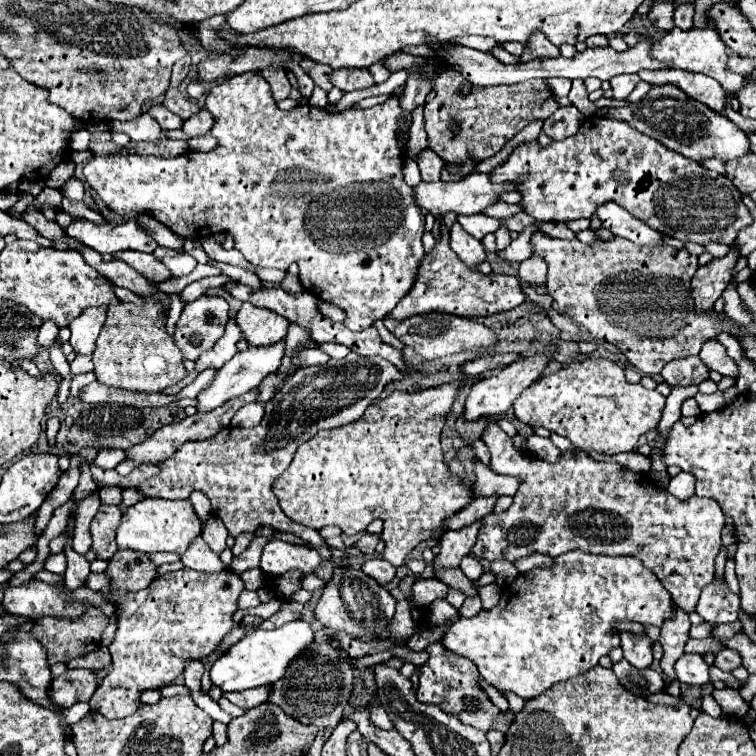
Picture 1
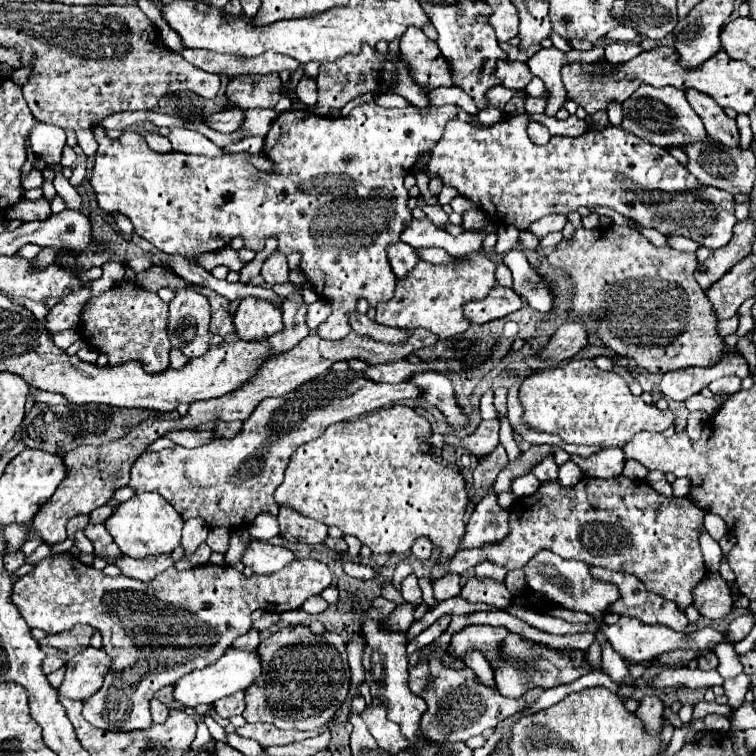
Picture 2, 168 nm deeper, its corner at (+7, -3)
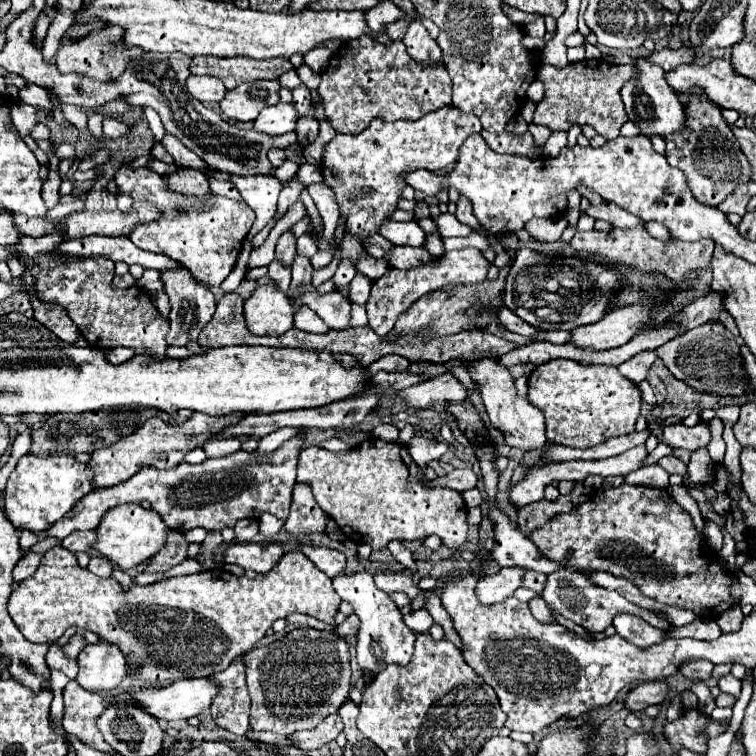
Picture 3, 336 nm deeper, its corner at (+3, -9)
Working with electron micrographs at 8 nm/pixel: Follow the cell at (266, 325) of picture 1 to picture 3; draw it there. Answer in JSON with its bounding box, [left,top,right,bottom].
[245,285,295,335]

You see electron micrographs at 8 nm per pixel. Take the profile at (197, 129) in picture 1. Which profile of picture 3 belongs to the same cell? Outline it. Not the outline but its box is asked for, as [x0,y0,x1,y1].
[253,103,297,135]

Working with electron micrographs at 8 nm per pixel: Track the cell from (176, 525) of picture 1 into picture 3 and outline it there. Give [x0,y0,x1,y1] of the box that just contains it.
[93,503,171,571]

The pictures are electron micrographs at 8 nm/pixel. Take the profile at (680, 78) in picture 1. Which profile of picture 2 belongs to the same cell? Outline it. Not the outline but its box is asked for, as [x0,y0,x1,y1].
[687,89,739,147]

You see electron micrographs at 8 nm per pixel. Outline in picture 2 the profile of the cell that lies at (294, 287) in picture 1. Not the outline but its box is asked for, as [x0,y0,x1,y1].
[261,251,289,285]

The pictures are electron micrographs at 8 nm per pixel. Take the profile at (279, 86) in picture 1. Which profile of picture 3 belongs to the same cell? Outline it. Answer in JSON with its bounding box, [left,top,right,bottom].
[221,81,279,121]

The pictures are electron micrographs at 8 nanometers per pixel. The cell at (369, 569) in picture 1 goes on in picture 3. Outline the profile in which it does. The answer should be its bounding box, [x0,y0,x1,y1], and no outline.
[303,547,345,577]

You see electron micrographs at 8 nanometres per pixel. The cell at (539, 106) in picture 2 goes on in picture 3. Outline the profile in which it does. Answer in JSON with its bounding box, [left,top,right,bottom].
[533,59,637,139]

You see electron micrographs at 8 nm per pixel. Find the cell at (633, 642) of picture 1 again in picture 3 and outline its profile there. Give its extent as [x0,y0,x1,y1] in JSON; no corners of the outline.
[613,615,667,649]

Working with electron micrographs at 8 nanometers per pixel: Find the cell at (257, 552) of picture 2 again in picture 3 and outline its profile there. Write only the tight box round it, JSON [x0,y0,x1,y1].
[225,543,283,575]

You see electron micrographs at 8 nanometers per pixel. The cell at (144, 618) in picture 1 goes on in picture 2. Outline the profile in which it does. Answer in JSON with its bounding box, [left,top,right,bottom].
[11,553,331,731]

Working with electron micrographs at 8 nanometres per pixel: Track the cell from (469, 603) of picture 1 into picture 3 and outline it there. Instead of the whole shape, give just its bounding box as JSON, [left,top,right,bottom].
[475,567,525,605]

